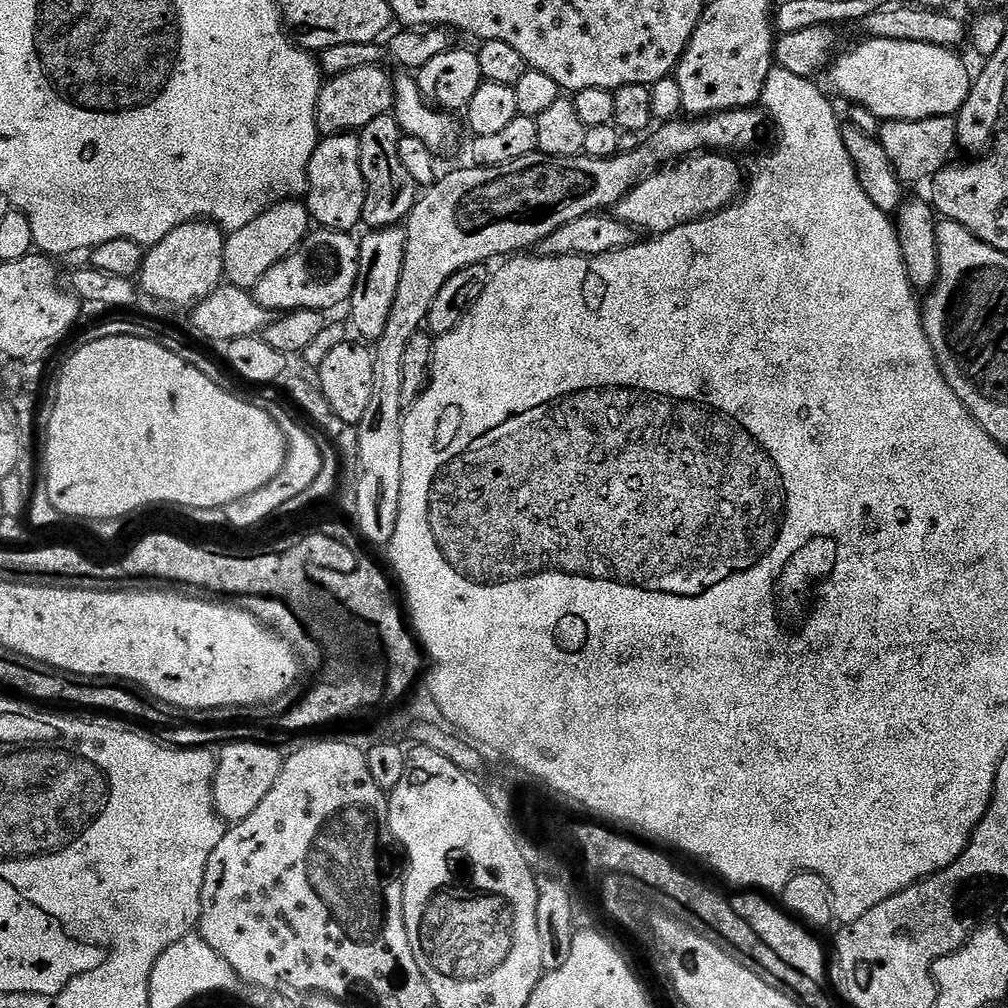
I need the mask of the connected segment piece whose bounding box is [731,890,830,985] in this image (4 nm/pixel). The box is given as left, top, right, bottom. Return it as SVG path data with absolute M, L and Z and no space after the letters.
M740 890L735 894L737 896L731 897L734 914L739 914L750 925L750 930L754 930L754 934L758 934L758 938L762 938L762 942L766 942L766 946L770 946L770 950L774 950L774 954L778 954L778 958L782 958L782 962L786 962L790 966L794 966L794 970L806 974L806 978L810 978L810 982L823 985L824 979L828 976L828 968L830 972L830 956L829 953L828 956L824 953L819 938L811 936L807 932L809 929L799 919L789 915L783 907L775 908L768 901L771 899L767 895L756 890Z

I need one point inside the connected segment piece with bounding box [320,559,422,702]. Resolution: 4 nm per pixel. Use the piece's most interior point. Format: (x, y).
(368, 590)

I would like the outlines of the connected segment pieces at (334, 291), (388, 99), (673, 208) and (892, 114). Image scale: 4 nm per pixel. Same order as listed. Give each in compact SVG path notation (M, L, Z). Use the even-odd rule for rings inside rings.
M329 228L309 231L308 236L282 262L278 262L261 280L256 283L254 295L263 308L269 308L273 314L296 312L300 308L329 310L339 304L347 305L352 291L358 282L360 265L360 246L355 235L347 232L332 232Z
M380 64L362 66L359 70L350 70L347 74L338 74L323 81L318 106L316 107L316 131L321 137L333 136L339 132L359 133L360 129L370 126L374 118L389 115L396 102L396 86L393 77L383 72Z
M709 150L703 154L693 154L681 159L679 163L672 162L667 166L661 166L652 175L640 180L616 203L614 214L634 229L645 228L648 234L663 234L683 224L692 224L696 220L705 220L708 216L714 216L724 208L735 204L746 188L745 173L743 176L739 166L732 160L735 159L731 155Z
M864 38L861 41L861 44L854 45L849 52L841 51L833 60L830 69L832 84L848 99L848 102L861 104L866 110L873 112L882 122L885 120L921 120L922 118L934 118L935 116L955 116L962 106L962 102L966 102L966 94L970 94L973 77L970 72L968 76L967 66L956 57L957 53L953 49L934 46L933 44L923 44L922 42L898 42L897 40L873 40L871 38Z

